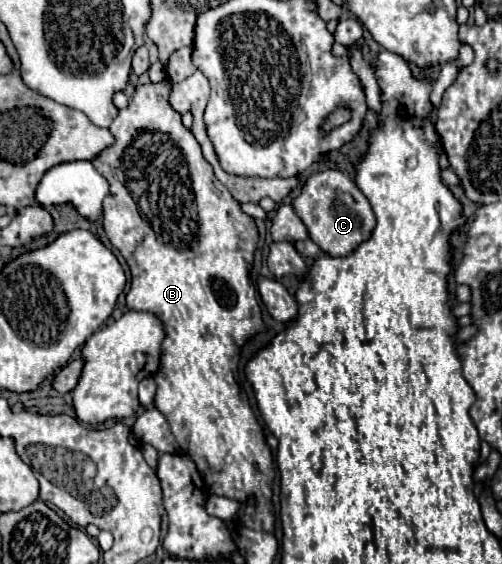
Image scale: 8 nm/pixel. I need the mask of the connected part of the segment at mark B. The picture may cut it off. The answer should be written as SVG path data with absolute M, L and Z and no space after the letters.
M183 46L177 52L173 52L169 66L167 66L167 80L161 84L145 84L141 88L137 88L135 96L131 98L129 106L125 110L119 110L117 118L113 120L113 124L109 126L111 134L115 136L115 146L103 150L95 160L93 166L107 178L111 190L109 196L103 202L103 228L107 232L107 238L111 240L111 244L121 252L121 256L127 260L133 282L131 282L131 290L127 294L127 306L131 310L149 310L153 314L157 314L165 328L167 328L167 338L163 340L163 350L161 350L161 368L155 374L155 382L157 382L157 396L155 396L155 408L159 408L159 412L165 414L171 432L175 436L175 440L181 446L181 452L185 452L187 456L191 456L191 460L195 462L195 466L199 468L199 474L203 476L205 486L209 488L209 492L217 494L217 496L227 496L231 500L237 500L241 504L245 504L243 510L239 510L233 516L233 524L241 524L245 528L253 528L253 530L263 530L263 532L275 532L275 512L273 512L273 478L275 478L275 470L273 470L273 456L271 456L271 448L265 442L265 434L261 424L257 422L251 406L247 402L241 400L239 396L239 384L235 382L235 370L239 366L239 354L237 348L243 348L243 344L247 344L247 340L251 340L257 332L265 332L265 322L261 316L261 308L259 308L259 300L257 300L257 288L249 276L249 270L253 266L253 252L257 250L257 242L259 242L259 230L255 226L255 220L245 214L239 206L239 202L231 196L231 192L215 178L211 166L205 162L205 158L201 156L201 146L197 144L195 136L183 128L181 124L181 116L169 106L169 88L171 82L179 82L185 80L187 76L195 74L197 68L191 62L191 52L193 46Z

